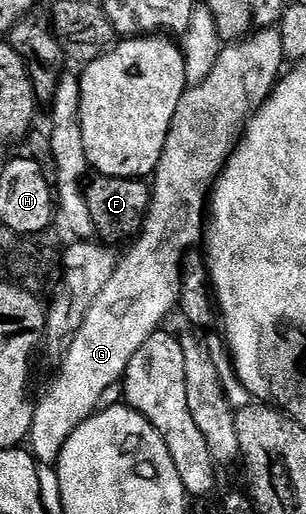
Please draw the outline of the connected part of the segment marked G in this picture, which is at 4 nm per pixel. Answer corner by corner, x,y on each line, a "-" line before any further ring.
257,29
247,38
241,38
239,42
227,43
221,49
217,63
214,64
208,78
196,85
189,85
185,90
178,104
178,112
174,112
174,120
166,136
164,151
150,182
152,202
148,205
144,229
127,247
128,255
117,261
116,271
102,292
99,292
97,298
90,304
81,327
67,343
68,351
64,354
60,375
53,380
48,395
40,403
38,401
35,403
32,412
32,430
28,434
27,441
39,463
43,465
55,463
66,440
70,440
74,428
78,428
78,424
82,424
96,413
102,392
109,388
110,384
123,379
134,352
138,352
138,348
142,348
142,344
146,344
146,340
150,340
150,336
163,327
160,325
167,320
168,313
172,309
174,311
177,309
182,281
182,259
192,252
187,250
194,249
199,242
201,245
206,238
206,211
210,206
210,191
220,173
224,171
229,156
236,151
240,135
248,125
248,119
272,94
272,89
276,87
285,69
284,65
286,66
286,59
279,29

